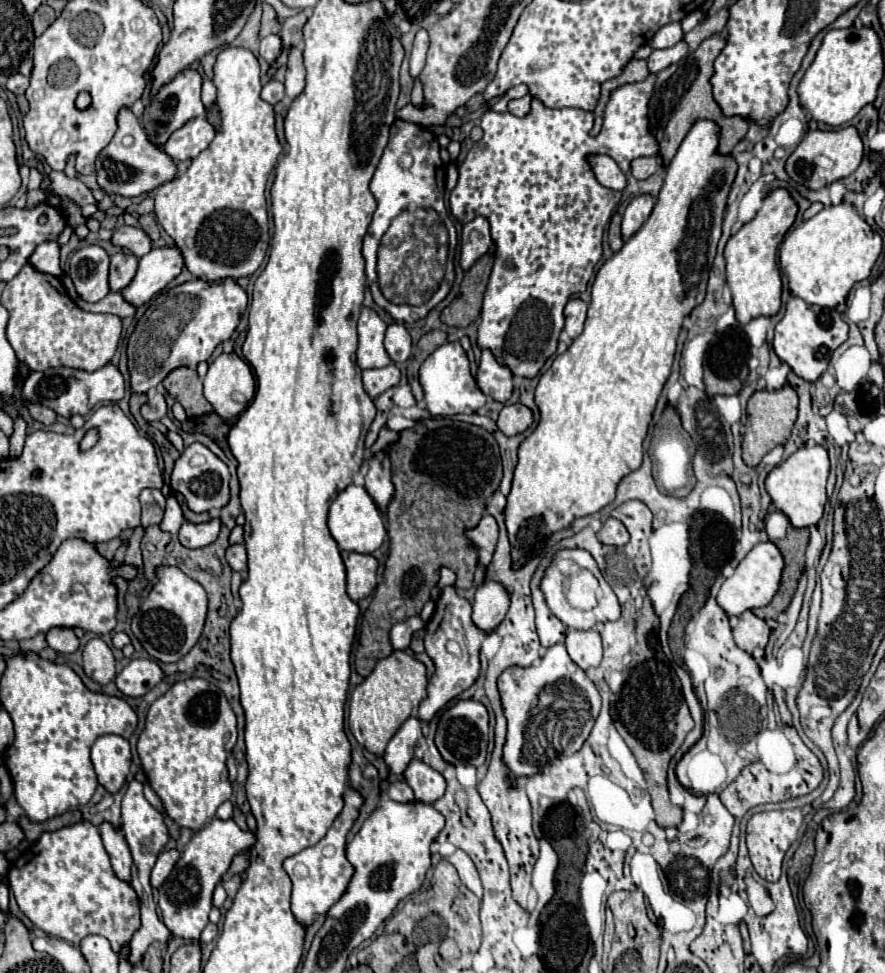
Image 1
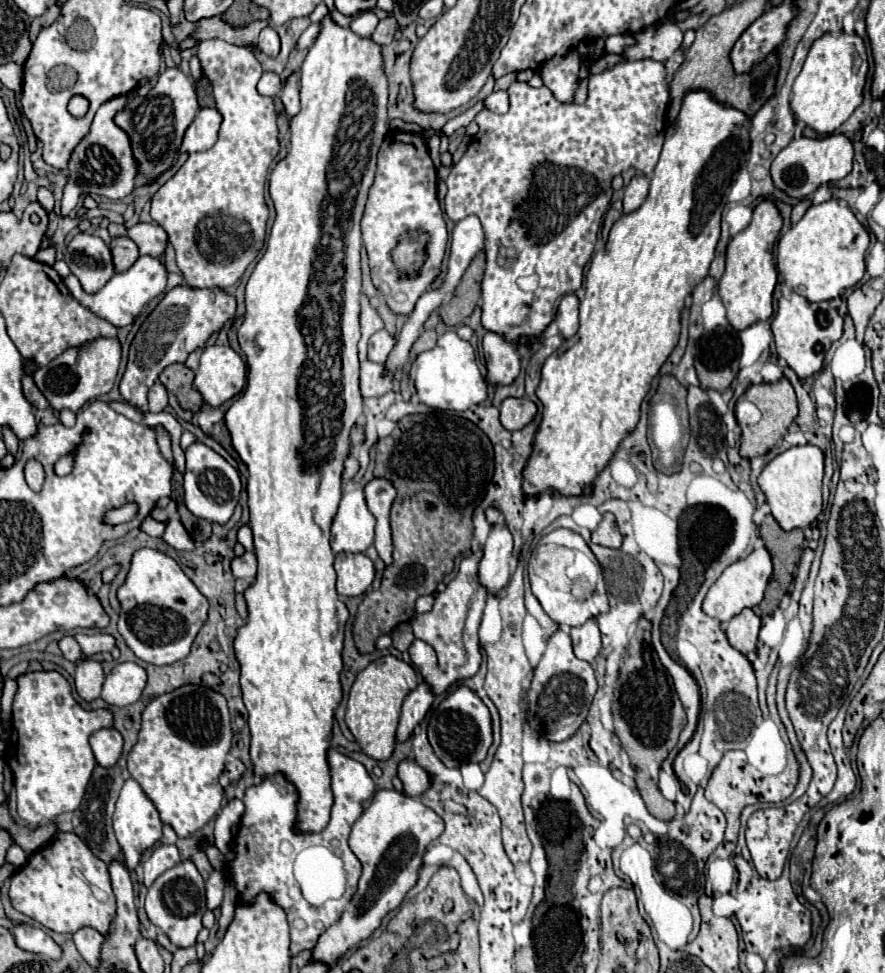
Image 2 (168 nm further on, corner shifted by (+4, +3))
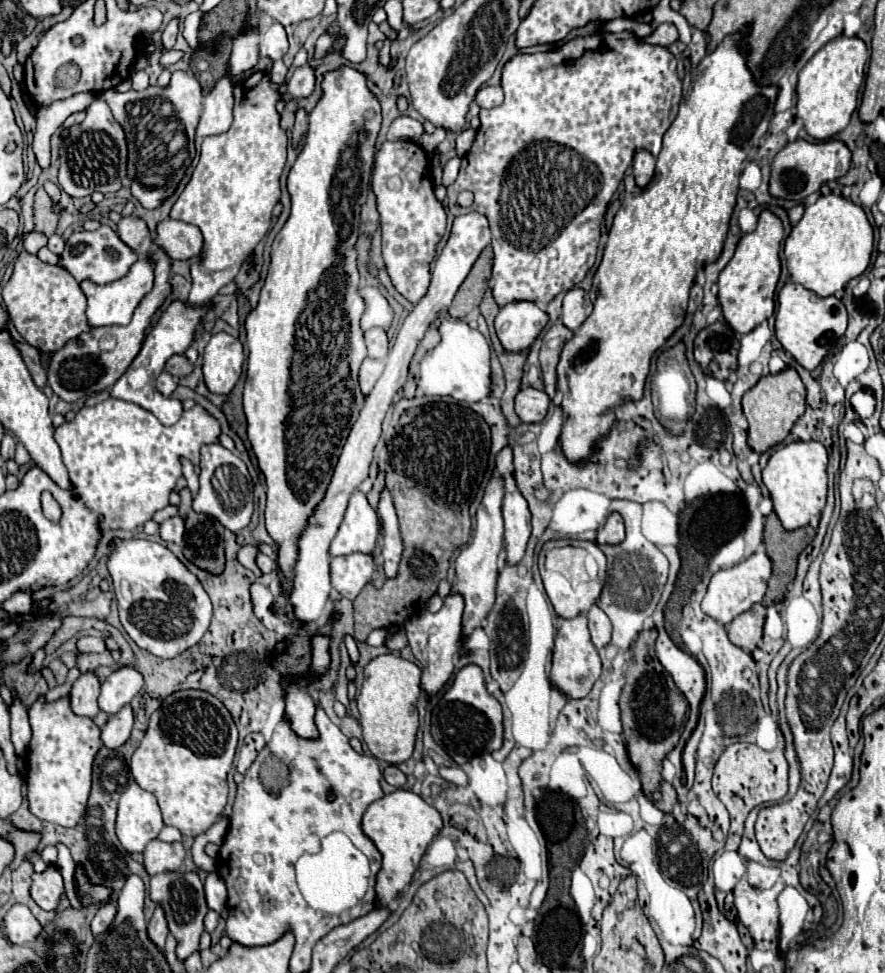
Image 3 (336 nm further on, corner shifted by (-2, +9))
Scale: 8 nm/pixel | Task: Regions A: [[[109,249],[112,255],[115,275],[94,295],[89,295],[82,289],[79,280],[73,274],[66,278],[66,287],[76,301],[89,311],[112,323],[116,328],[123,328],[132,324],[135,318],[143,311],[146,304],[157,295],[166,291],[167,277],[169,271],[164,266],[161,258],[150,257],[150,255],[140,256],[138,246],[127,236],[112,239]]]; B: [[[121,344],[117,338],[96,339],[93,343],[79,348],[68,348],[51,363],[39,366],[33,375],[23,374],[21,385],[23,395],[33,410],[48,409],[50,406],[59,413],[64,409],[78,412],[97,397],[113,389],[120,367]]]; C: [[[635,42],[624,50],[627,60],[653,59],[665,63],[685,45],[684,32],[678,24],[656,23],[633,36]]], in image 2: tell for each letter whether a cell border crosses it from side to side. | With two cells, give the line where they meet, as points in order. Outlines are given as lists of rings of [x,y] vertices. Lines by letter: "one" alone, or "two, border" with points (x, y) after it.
A: two, border (141, 256), (126, 270), (115, 273)
B: two, border (31, 375), (35, 386), (51, 405)
C: one

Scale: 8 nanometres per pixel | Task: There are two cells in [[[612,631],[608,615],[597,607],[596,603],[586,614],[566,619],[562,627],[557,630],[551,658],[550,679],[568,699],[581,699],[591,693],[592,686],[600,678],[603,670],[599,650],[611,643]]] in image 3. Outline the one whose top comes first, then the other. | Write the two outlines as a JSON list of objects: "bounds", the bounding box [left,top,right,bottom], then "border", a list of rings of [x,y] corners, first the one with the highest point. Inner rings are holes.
[{"bounds":[585,603,613,650],"border":[[[596,603],[585,615],[587,616],[591,641],[597,647],[597,650],[601,650],[608,643],[611,643],[613,627],[610,619],[600,607],[597,607]]]},{"bounds":[551,614,603,699],"border":[[[581,614],[566,619],[557,632],[551,658],[551,682],[559,687],[568,699],[587,697],[603,670],[599,650],[591,641],[587,616]]]}]

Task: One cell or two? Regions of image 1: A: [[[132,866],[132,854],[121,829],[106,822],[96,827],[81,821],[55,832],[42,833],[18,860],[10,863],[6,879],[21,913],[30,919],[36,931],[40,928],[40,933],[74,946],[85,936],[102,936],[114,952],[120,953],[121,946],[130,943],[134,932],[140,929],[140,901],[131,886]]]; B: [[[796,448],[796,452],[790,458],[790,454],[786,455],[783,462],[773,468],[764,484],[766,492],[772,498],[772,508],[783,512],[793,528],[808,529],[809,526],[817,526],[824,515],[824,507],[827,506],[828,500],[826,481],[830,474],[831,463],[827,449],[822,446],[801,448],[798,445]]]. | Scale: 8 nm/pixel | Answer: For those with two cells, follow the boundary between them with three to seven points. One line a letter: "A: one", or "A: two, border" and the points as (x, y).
A: two, border (99, 827), (99, 834), (110, 860), (111, 870), (121, 880), (130, 883)
B: one

